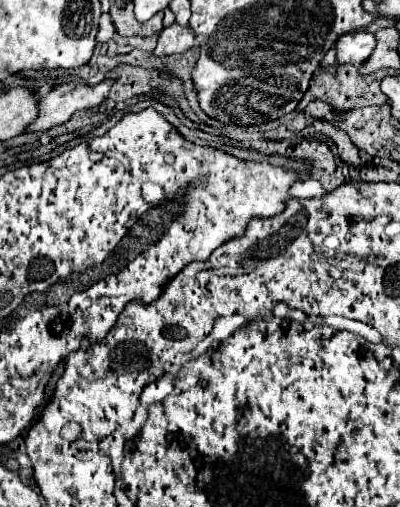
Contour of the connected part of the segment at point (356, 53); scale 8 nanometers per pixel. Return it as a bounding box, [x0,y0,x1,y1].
[338,30,376,64]

